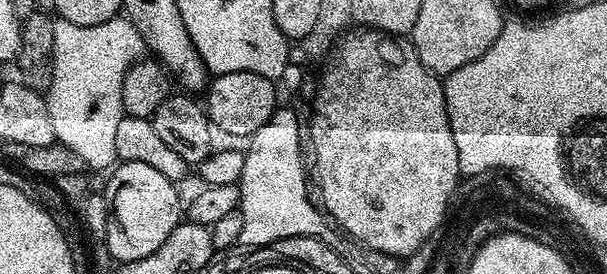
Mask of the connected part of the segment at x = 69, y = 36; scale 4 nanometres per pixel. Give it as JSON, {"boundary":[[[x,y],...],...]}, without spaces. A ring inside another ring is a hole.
{"boundary":[[[117,16],[93,26],[76,26],[66,19],[54,21],[52,83],[46,92],[56,142],[78,152],[85,167],[107,171],[117,165],[114,135],[118,120],[126,117],[122,104],[122,84],[132,61],[142,51],[140,34],[127,17]]]}

